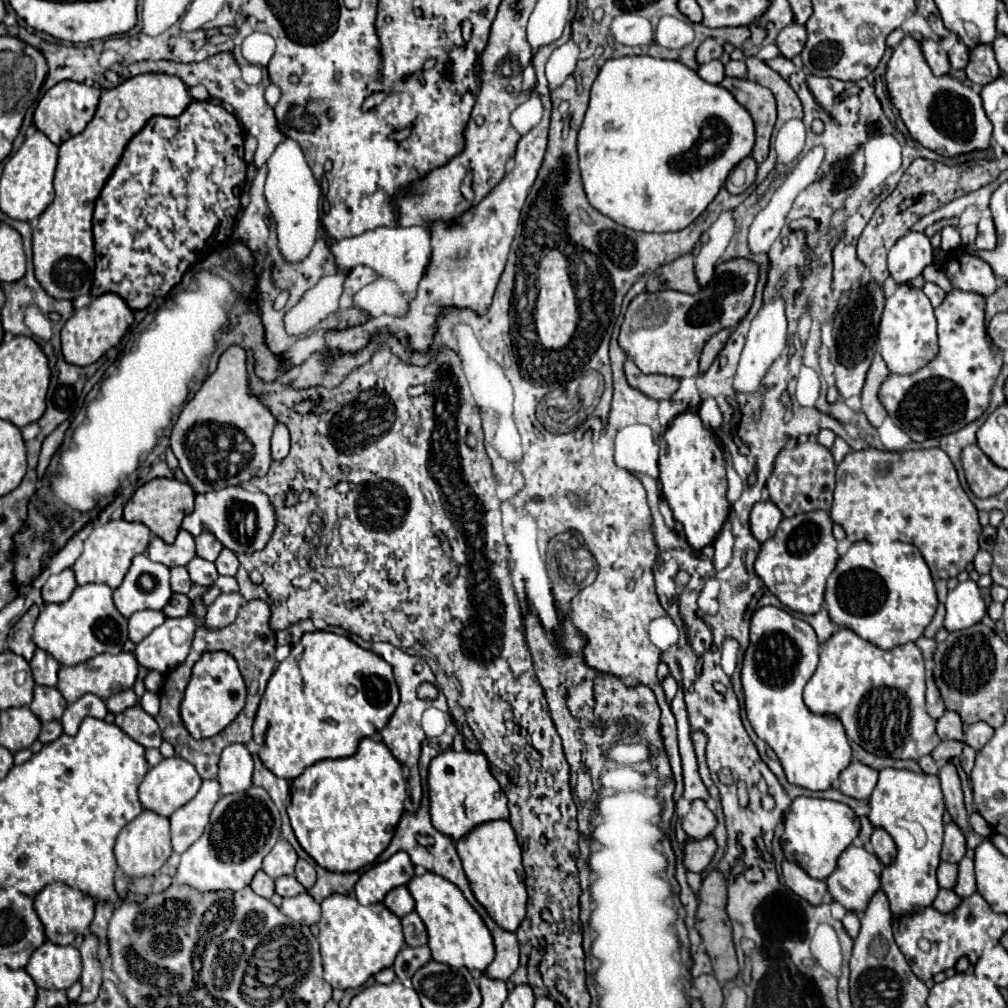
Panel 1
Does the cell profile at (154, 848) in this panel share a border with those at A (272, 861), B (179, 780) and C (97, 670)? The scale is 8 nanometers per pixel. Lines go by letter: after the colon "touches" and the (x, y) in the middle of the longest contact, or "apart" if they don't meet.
A: apart
B: touches (156, 812)
C: apart

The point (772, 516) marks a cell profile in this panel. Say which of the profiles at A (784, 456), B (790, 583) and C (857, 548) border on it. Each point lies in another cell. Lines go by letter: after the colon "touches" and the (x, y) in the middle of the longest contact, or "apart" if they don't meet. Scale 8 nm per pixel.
A: touches (777, 506)
B: touches (775, 531)
C: apart

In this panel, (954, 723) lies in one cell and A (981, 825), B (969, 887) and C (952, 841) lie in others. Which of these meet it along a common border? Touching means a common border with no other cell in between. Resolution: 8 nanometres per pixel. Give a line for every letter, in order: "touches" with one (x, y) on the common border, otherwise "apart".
A: apart
B: apart
C: apart

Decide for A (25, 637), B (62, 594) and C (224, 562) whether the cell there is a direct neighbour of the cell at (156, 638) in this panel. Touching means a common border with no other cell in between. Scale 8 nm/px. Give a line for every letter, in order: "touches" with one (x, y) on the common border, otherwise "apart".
A: apart
B: apart
C: apart

